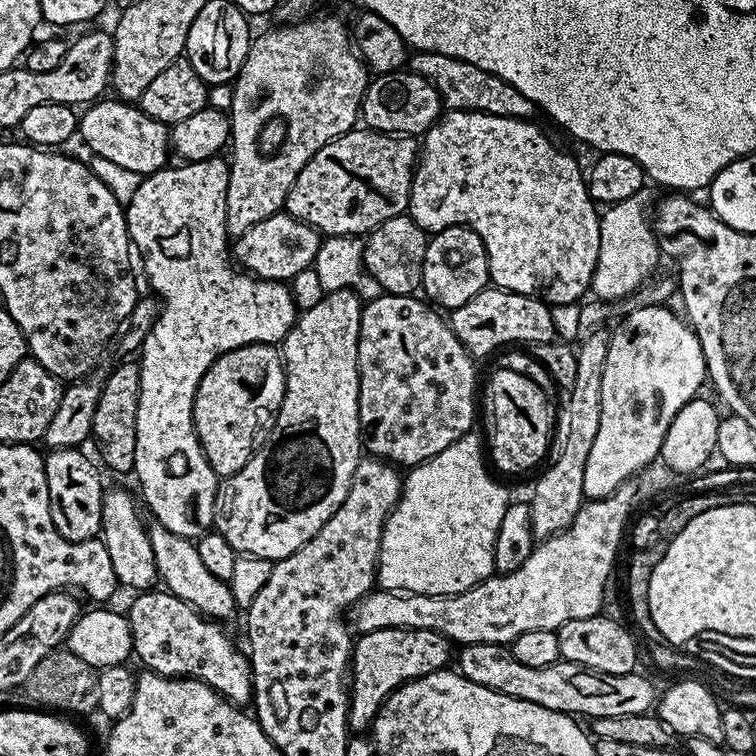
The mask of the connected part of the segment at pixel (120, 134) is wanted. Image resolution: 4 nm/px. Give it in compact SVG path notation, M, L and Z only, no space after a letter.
M101 98L85 107L78 120L78 136L84 139L92 156L101 156L125 170L145 177L158 172L169 163L169 125L150 118L135 103L119 98Z

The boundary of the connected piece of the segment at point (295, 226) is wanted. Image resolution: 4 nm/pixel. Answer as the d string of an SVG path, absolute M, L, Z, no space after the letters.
M281 210L262 222L254 222L246 234L235 237L230 252L235 263L258 280L290 282L302 271L313 267L321 241L321 233L316 229Z

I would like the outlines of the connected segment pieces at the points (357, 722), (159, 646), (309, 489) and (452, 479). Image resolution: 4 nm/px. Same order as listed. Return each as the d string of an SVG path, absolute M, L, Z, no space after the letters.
M391 628L365 632L353 643L350 661L350 691L348 693L348 727L353 733L364 734L371 729L372 719L384 700L395 688L417 680L431 672L449 667L450 642L434 630Z
M144 590L126 608L132 650L135 659L144 663L143 667L160 676L198 678L209 684L230 703L244 706L252 700L252 665L245 653L236 649L234 641L228 637L223 623L205 618L189 606L182 598L167 590Z
M349 288L325 292L316 306L312 306L299 313L295 326L283 338L282 355L285 363L285 397L282 398L280 411L275 415L274 423L271 425L270 431L272 430L272 433L268 436L268 444L262 445L263 443L261 443L242 470L238 470L232 476L223 477L216 489L214 518L212 519L215 531L220 532L222 538L226 538L226 542L230 542L230 546L238 554L266 558L273 562L294 554L294 550L298 550L303 544L310 542L310 538L314 538L314 534L318 534L318 530L322 530L322 526L326 526L330 514L334 514L334 510L338 510L338 506L342 506L342 502L350 490L350 482L354 478L354 470L362 459L362 433L360 430L360 407L358 406L358 398L360 397L358 342L360 341L361 307L361 300Z
M468 432L458 438L458 442L446 446L442 454L430 458L425 464L416 465L404 476L400 500L395 510L388 513L384 524L378 569L380 588L453 596L475 584L483 584L493 575L494 542L498 538L498 526L502 526L502 514L506 514L510 497L507 490L488 473L486 444L478 432Z

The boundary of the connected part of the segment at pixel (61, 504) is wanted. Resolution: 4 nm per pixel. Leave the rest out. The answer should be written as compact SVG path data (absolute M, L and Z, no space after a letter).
M79 447L53 448L44 456L46 486L50 490L50 514L58 534L70 542L95 540L101 535L102 504L106 491L106 484L100 481L101 469L97 461L88 460L87 454L80 451L84 450Z

